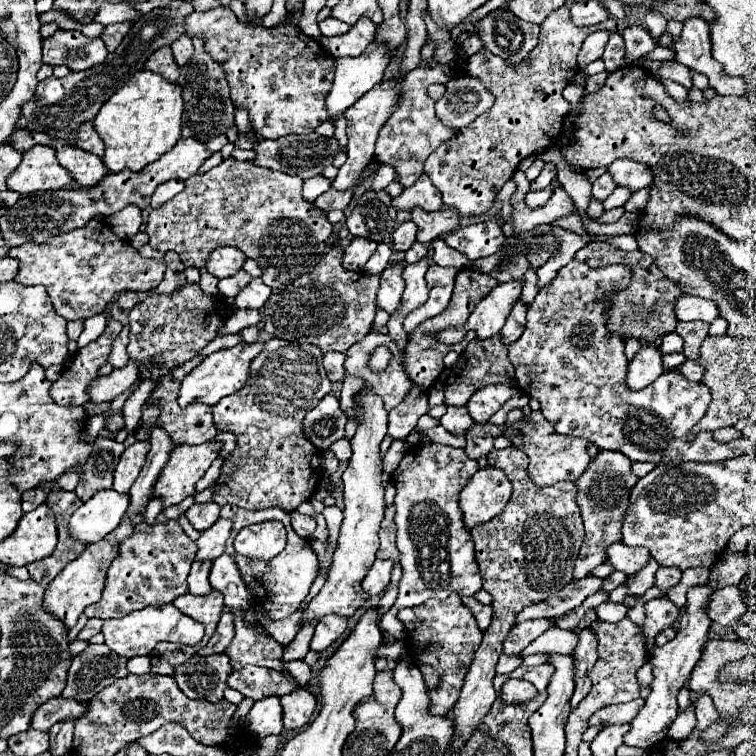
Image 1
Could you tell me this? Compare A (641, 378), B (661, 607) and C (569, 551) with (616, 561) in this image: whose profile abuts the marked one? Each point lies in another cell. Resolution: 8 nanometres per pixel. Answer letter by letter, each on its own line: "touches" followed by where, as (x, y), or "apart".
A: apart
B: apart
C: apart

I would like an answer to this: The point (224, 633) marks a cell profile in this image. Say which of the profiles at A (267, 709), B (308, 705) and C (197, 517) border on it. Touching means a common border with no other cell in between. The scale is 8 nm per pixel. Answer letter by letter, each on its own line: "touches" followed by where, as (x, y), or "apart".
A: apart
B: apart
C: apart

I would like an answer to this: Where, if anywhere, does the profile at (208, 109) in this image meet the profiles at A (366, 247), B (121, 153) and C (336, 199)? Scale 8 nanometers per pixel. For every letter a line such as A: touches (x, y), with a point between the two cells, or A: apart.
A: apart
B: touches (182, 108)
C: apart

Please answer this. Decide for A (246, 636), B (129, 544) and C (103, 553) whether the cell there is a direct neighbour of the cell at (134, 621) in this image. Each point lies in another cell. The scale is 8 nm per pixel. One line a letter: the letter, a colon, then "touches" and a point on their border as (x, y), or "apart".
A: apart
B: touches (137, 610)
C: apart

